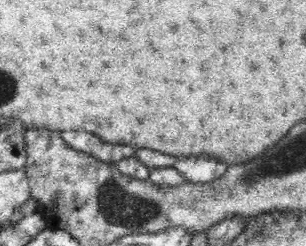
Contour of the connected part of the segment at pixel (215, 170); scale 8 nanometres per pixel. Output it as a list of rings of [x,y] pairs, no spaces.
[[[187,156],[176,162],[174,167],[193,183],[204,183],[222,177],[229,164],[211,156]]]

